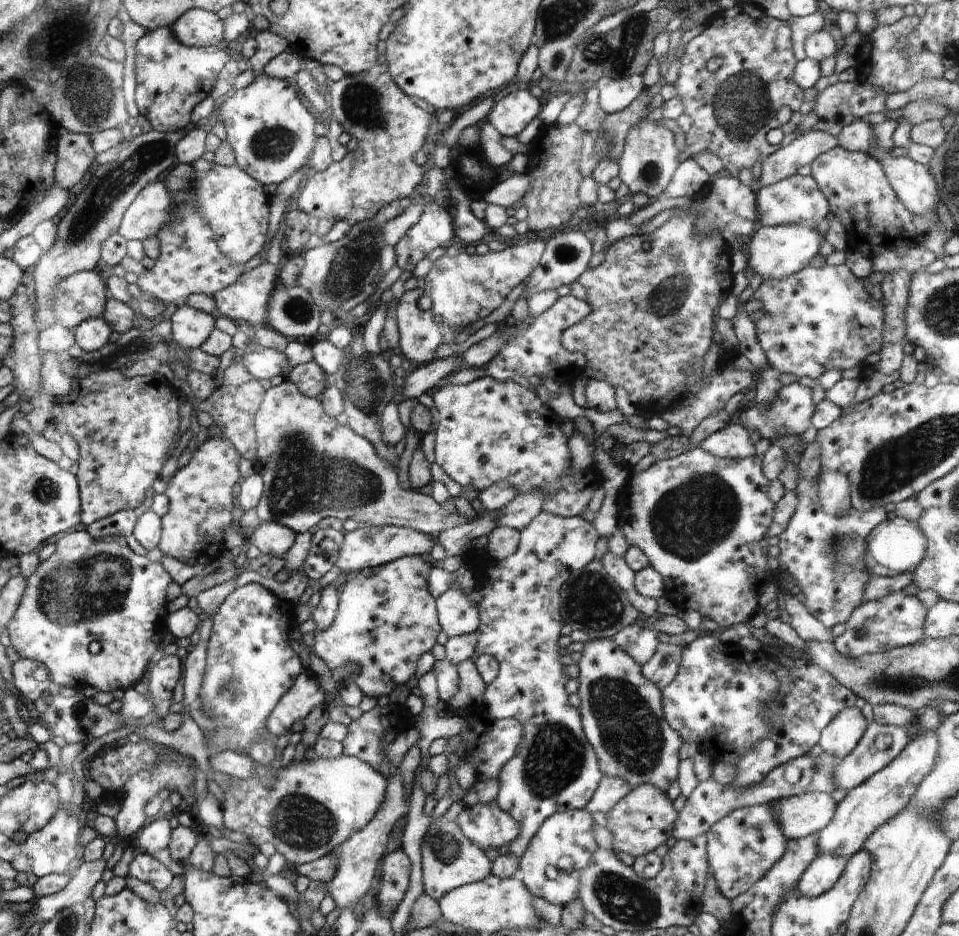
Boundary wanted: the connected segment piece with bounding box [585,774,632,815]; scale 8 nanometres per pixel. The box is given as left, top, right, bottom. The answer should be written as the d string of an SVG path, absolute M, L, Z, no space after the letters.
M602 775L601 781L594 791L590 802L585 806L587 811L608 814L619 800L622 800L632 790L622 777Z

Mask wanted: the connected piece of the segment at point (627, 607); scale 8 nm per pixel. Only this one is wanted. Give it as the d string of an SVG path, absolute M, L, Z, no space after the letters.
M599 536L594 560L588 566L576 569L561 589L561 614L564 623L573 631L580 630L592 639L610 639L625 626L640 622L640 613L632 606L628 593L620 589L602 565L601 559L607 551L608 538Z

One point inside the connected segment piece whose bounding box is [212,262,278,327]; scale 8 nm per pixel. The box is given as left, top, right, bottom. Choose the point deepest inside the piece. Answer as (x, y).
(248, 300)

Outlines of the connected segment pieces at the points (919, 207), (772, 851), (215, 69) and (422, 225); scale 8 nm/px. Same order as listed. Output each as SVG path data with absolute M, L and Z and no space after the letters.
M888 150L880 152L876 160L899 201L910 212L919 215L936 211L939 192L927 165L918 164L909 157L894 158Z
M750 805L733 810L707 834L707 859L718 890L729 900L746 892L780 860L785 853L787 838L775 820L775 806Z
M171 27L157 28L148 31L138 42L138 54L136 54L136 104L140 112L152 125L154 131L171 133L192 126L192 112L205 98L210 96L212 86L226 62L228 54L224 48L218 46L187 47L181 43Z
M440 200L426 205L418 224L414 224L394 246L396 265L402 271L414 271L418 262L428 257L432 250L453 243L454 230L453 218Z

